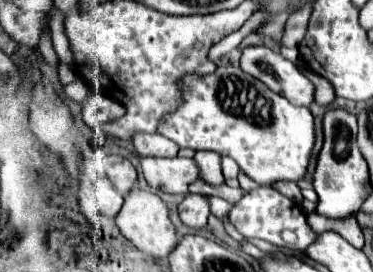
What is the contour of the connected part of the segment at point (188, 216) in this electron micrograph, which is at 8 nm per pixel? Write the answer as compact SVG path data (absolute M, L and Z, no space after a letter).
M188 193L184 201L178 205L178 213L184 225L192 229L206 227L208 215L210 215L210 201L206 195L200 193Z

